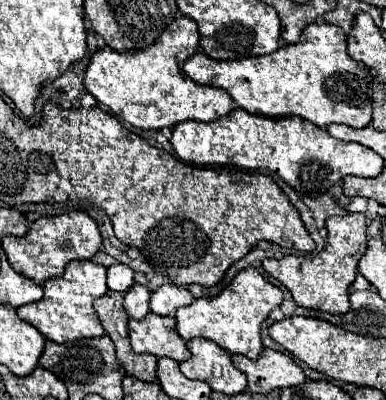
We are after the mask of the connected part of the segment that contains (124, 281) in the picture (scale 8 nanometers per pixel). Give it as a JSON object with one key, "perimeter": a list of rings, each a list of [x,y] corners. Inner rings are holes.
{"perimeter":[[[114,264],[108,268],[108,288],[116,292],[126,292],[134,284],[132,268],[124,264]]]}

